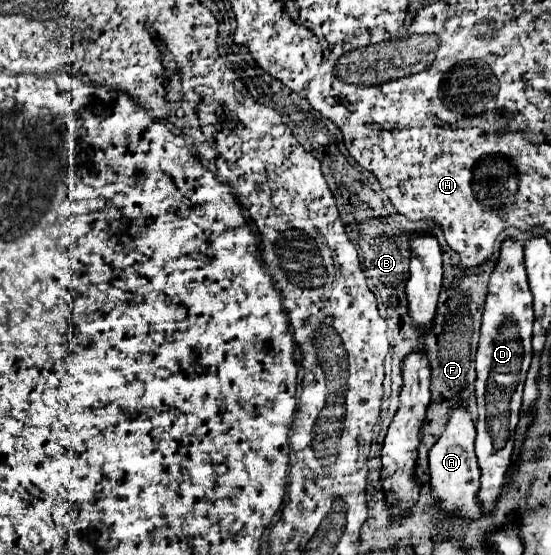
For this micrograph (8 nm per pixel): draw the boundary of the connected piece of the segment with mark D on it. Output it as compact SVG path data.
M507 237L501 243L497 265L489 277L479 347L475 355L475 365L477 365L475 391L477 391L477 407L479 407L475 453L481 467L479 501L483 511L493 511L493 503L501 493L503 479L515 449L515 427L519 423L519 413L521 413L523 385L533 359L531 301L533 297L529 291L527 273L523 265L523 243L513 237Z

